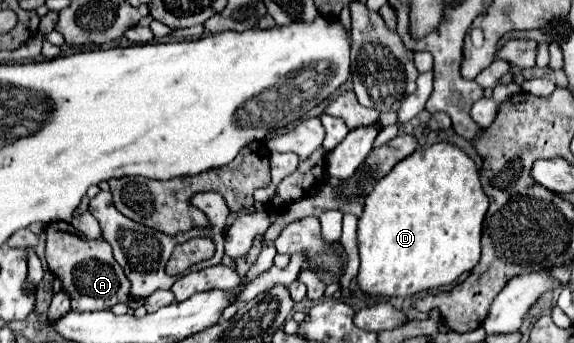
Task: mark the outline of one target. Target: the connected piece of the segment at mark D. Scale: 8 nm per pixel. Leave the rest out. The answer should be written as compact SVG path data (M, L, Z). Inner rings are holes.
M439 142L425 150L415 150L403 162L375 184L375 190L365 198L363 214L357 226L359 244L359 274L357 284L365 296L413 296L455 282L463 272L475 268L481 256L481 228L489 206L479 180L479 170L473 160L457 146Z

